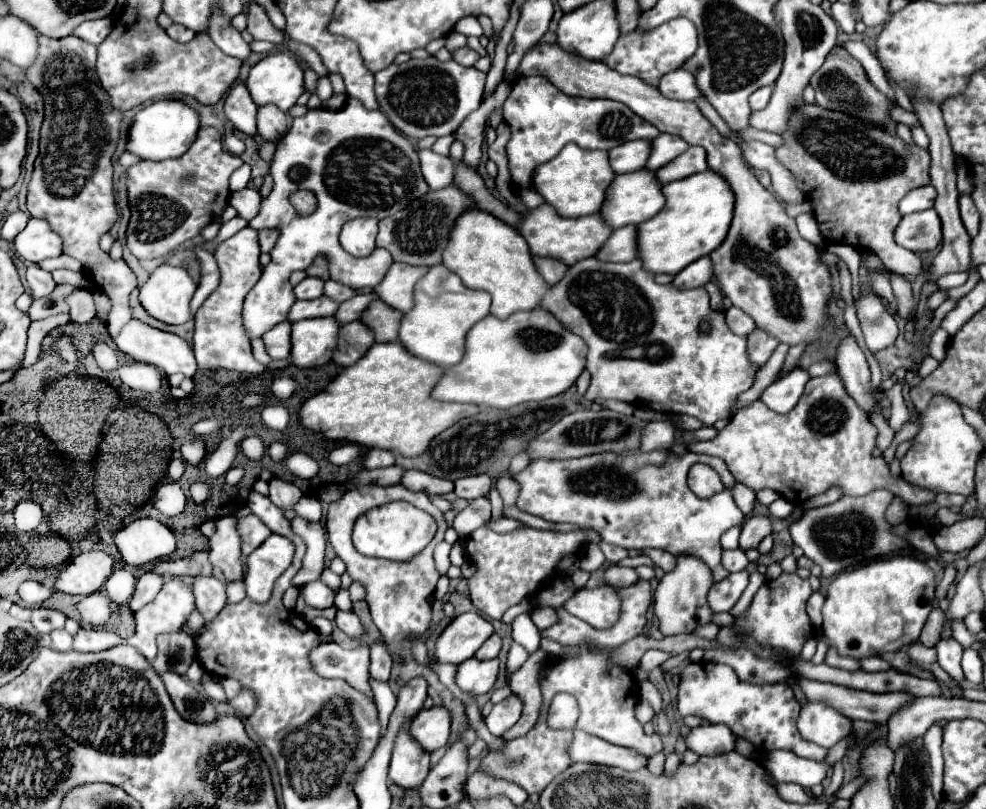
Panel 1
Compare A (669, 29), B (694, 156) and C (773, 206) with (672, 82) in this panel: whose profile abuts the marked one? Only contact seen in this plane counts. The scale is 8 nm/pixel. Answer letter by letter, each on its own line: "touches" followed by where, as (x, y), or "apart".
A: touches (667, 72)
B: apart
C: touches (672, 98)

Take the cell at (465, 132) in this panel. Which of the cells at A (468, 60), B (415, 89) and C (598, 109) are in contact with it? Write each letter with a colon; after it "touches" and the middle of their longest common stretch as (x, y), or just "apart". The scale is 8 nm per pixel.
A: apart
B: touches (467, 116)
C: touches (507, 97)

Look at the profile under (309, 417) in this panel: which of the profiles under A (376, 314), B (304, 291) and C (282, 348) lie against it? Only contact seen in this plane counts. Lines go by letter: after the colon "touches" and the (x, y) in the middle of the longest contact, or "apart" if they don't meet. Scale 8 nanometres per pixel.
A: touches (386, 342)
B: apart
C: apart

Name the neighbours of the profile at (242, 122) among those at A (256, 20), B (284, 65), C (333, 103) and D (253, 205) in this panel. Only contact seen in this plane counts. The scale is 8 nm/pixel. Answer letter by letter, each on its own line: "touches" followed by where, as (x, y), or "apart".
A: apart
B: touches (250, 96)
C: apart
D: apart

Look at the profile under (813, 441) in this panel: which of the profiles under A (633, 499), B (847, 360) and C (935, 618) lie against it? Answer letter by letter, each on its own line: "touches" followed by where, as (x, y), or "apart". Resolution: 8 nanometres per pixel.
A: touches (717, 456)
B: touches (845, 388)
C: apart

